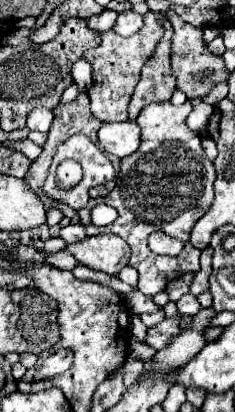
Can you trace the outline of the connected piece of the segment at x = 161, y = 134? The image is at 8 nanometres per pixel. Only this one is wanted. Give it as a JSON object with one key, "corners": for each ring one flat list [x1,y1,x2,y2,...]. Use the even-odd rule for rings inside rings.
{"corners":[[170,102,148,104,140,116,136,118,142,130,142,144,140,148,120,162,120,174,116,178,114,190,98,200,90,200,86,208,78,212,80,222,86,228,88,236,96,236,100,232,118,234,122,240,128,242,132,256,128,266,136,268,140,274,138,290,146,296,154,296,162,292,166,284,186,272,198,272,200,264,200,250,190,246,190,230,198,222,198,218,208,210,214,198,214,166,206,158,200,136,186,126,186,118,192,112,192,104,186,102,182,106,174,106],[96,204,108,204,118,210,118,218,108,226,94,226,90,220,90,210],[156,230,162,230,170,236,186,240,186,250,180,256,160,256,160,262,154,262,154,254,148,248,148,236]]}

